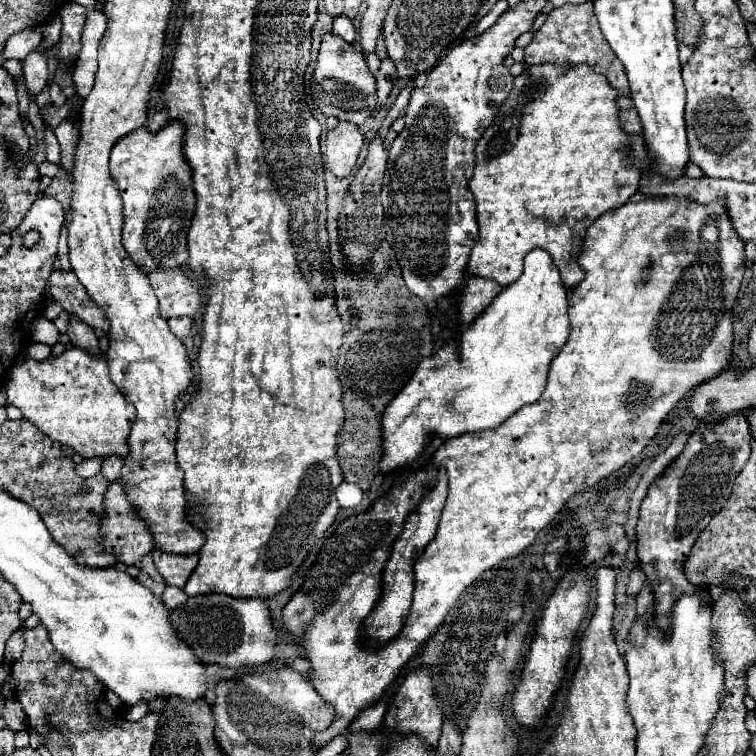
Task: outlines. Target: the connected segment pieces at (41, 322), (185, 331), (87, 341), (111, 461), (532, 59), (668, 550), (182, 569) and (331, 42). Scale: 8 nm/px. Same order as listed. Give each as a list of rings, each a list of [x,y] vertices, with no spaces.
[[[39,316],[39,320],[35,320],[33,324],[33,340],[55,346],[59,342],[59,332],[51,320],[47,320],[45,316]]]
[[[179,316],[179,318],[171,318],[169,320],[169,326],[171,326],[171,332],[177,336],[177,338],[187,338],[189,336],[189,330],[191,330],[191,318],[189,316]]]
[[[69,314],[69,330],[67,330],[67,336],[69,336],[69,340],[71,340],[73,346],[85,348],[91,354],[99,354],[99,350],[97,350],[97,336],[95,336],[93,328],[89,324],[85,324],[75,314]]]
[[[105,458],[103,460],[103,468],[101,468],[101,474],[105,476],[105,480],[111,484],[115,480],[119,480],[119,472],[121,472],[121,466],[123,466],[123,460],[121,458]]]
[[[585,2],[585,4],[563,4],[555,10],[549,12],[547,22],[535,32],[533,42],[525,48],[525,62],[527,64],[539,64],[539,62],[569,62],[573,66],[577,64],[589,64],[593,66],[599,74],[605,74],[609,84],[613,88],[619,90],[619,94],[629,96],[627,92],[627,76],[623,72],[621,62],[617,60],[617,56],[611,52],[607,40],[603,38],[601,30],[599,30],[599,22],[597,16],[593,12],[593,2]]]
[[[741,414],[697,430],[685,450],[665,468],[665,472],[651,484],[639,512],[637,522],[637,558],[653,592],[655,624],[661,632],[671,630],[673,604],[683,594],[695,594],[697,586],[683,574],[683,564],[709,520],[723,508],[731,496],[733,480],[741,472],[751,452],[749,424]]]
[[[153,550],[153,562],[167,586],[183,588],[197,566],[197,554],[195,556],[165,556],[163,552]]]
[[[325,34],[319,50],[319,62],[315,68],[313,84],[309,86],[311,100],[325,116],[335,116],[339,120],[349,120],[355,124],[365,124],[375,114],[375,94],[377,84],[371,74],[365,56],[347,44],[341,36]]]

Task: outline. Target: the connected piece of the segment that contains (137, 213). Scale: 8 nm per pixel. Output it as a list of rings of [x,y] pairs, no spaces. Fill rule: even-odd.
[[[169,122],[151,134],[139,128],[111,150],[111,178],[117,182],[123,200],[123,246],[143,274],[155,268],[185,268],[187,228],[195,210],[195,192],[189,164],[183,160],[183,126]]]

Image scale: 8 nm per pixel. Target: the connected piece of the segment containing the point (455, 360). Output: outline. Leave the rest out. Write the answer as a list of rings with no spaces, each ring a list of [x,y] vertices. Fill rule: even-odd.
[[[535,248],[525,256],[525,270],[491,306],[455,340],[419,362],[413,378],[383,414],[381,472],[415,462],[431,436],[453,438],[503,424],[521,406],[533,404],[545,390],[551,360],[569,338],[567,286],[551,254]]]

